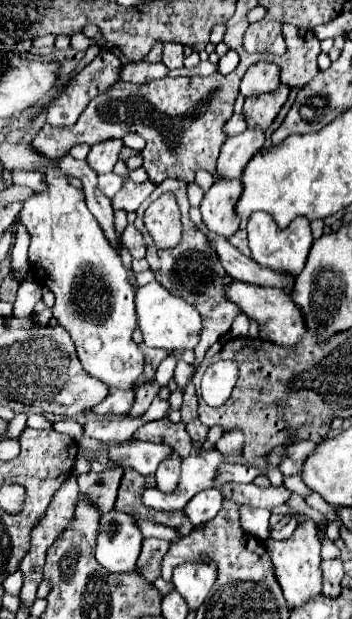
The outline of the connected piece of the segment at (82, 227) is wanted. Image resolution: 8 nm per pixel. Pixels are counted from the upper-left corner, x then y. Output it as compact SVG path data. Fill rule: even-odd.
M50 167L44 175L48 181L48 191L34 193L22 205L22 211L20 211L20 219L32 237L28 255L30 255L34 279L40 281L40 275L42 275L44 285L56 295L54 317L72 335L84 369L90 375L96 375L108 387L134 391L136 381L144 373L144 353L132 341L132 331L136 329L136 311L134 311L134 289L128 281L130 273L122 265L120 257L114 255L114 249L110 247L110 243L106 243L106 237L102 235L102 229L96 217L90 211L86 211L84 191L72 187L66 181L66 175L56 171L54 167Z

